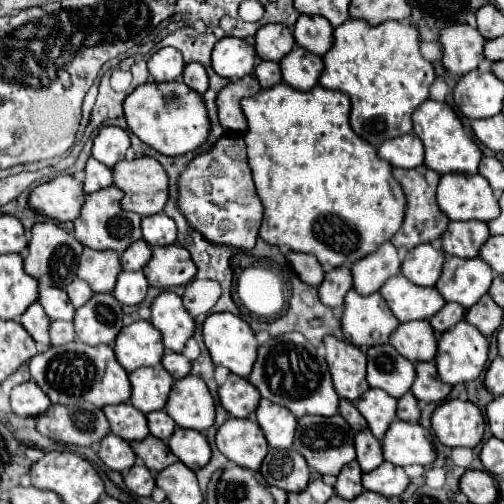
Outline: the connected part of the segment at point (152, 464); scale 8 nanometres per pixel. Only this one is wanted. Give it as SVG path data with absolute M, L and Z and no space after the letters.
M146 436L146 438L140 440L140 442L134 440L130 446L132 446L134 454L136 454L136 456L146 464L146 468L152 470L152 472L160 472L160 470L164 470L166 466L178 462L178 456L174 456L174 454L170 452L170 446L168 446L164 440L158 440L156 436Z

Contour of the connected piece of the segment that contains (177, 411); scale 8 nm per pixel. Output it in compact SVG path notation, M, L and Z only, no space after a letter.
M192 374L174 382L164 410L178 428L194 428L198 432L206 432L216 418L216 404L208 386Z

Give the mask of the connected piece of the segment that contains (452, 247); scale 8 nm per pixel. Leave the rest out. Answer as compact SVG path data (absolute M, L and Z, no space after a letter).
M450 222L442 234L442 250L448 256L476 258L482 244L490 238L486 222Z

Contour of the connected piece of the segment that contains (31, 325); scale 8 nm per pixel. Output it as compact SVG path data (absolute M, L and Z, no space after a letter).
M36 302L32 304L22 316L20 316L20 324L30 332L30 336L40 342L40 344L48 344L48 328L50 328L50 318L46 316L44 308Z

